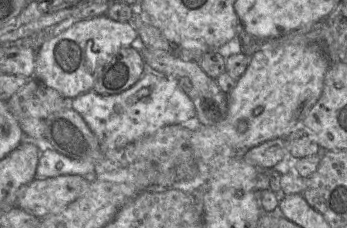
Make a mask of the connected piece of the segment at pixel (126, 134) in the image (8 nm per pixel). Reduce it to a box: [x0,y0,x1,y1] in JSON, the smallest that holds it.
[69,69,197,150]

